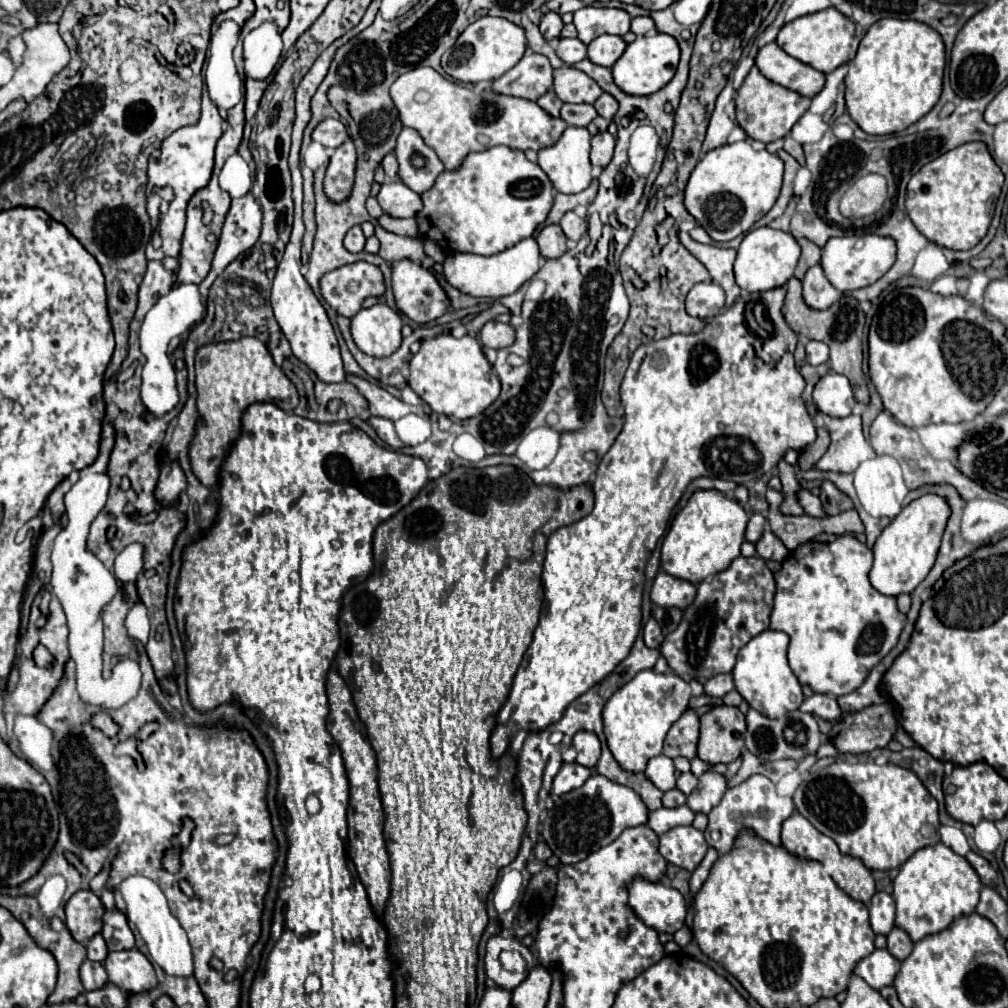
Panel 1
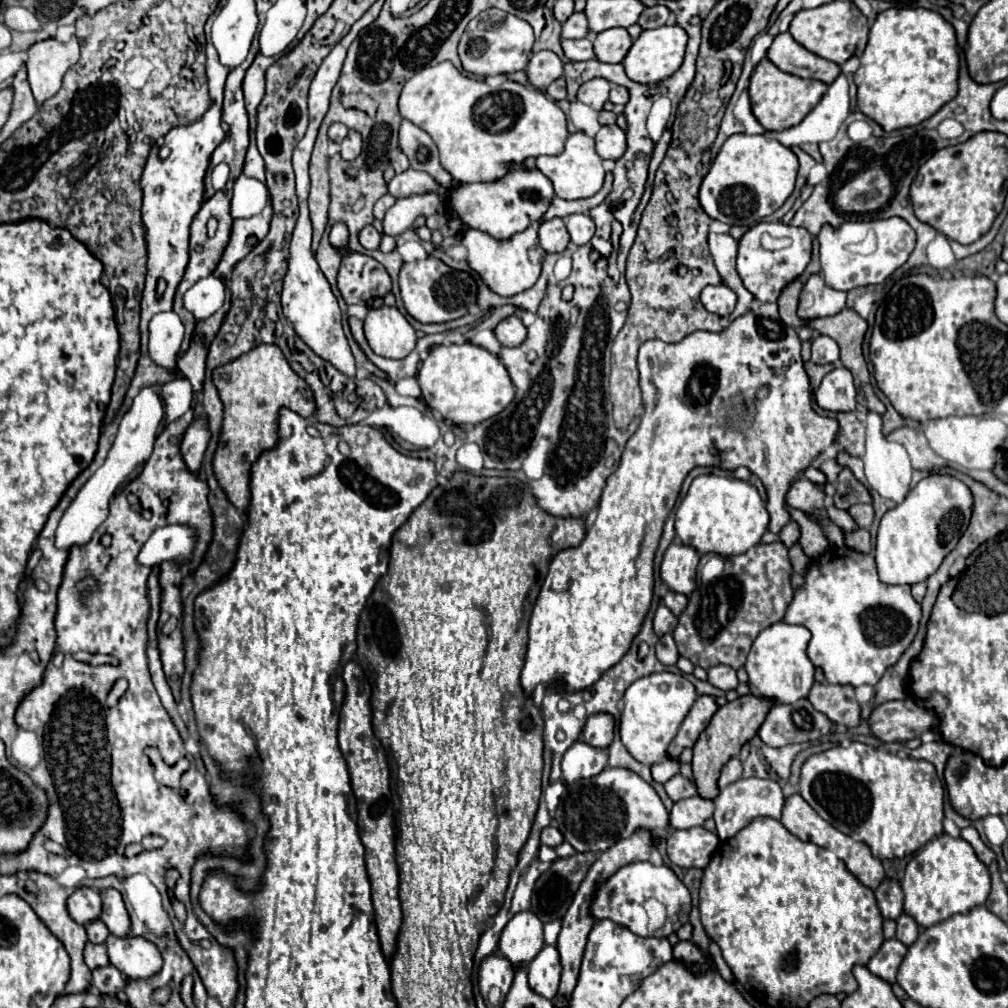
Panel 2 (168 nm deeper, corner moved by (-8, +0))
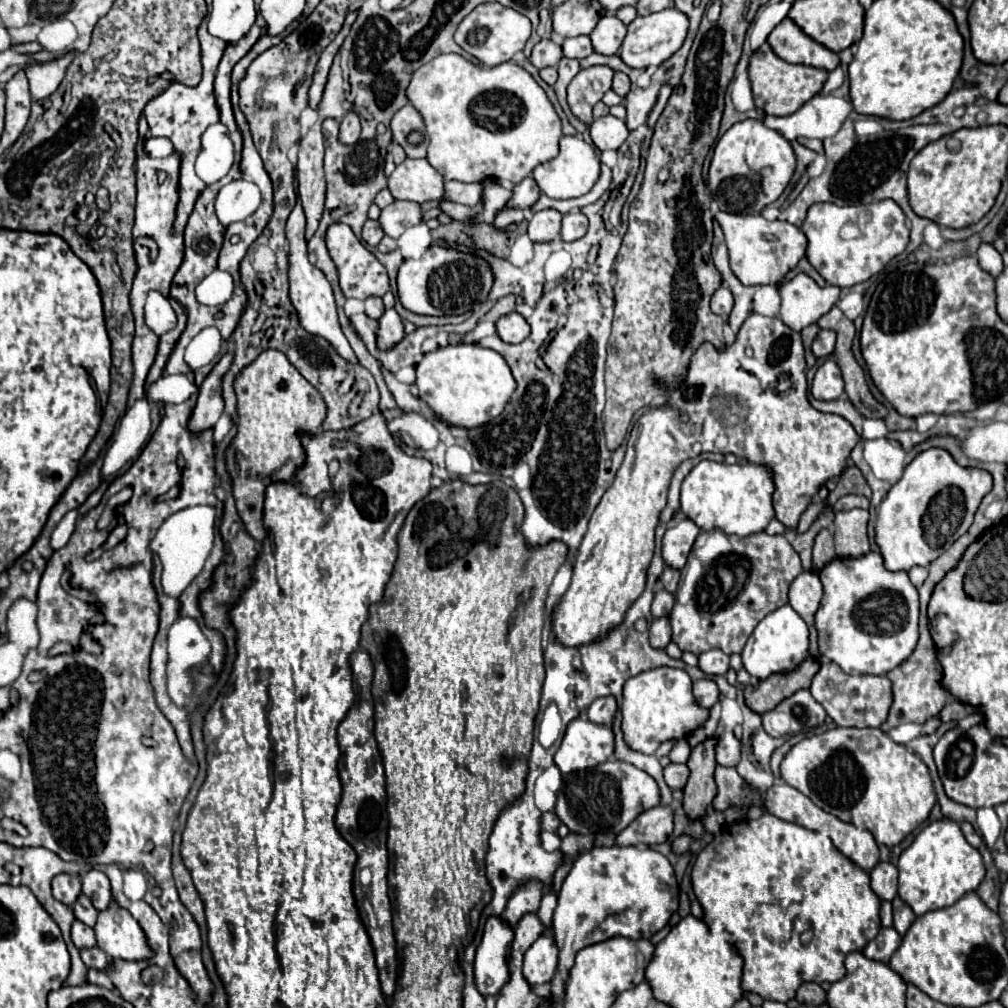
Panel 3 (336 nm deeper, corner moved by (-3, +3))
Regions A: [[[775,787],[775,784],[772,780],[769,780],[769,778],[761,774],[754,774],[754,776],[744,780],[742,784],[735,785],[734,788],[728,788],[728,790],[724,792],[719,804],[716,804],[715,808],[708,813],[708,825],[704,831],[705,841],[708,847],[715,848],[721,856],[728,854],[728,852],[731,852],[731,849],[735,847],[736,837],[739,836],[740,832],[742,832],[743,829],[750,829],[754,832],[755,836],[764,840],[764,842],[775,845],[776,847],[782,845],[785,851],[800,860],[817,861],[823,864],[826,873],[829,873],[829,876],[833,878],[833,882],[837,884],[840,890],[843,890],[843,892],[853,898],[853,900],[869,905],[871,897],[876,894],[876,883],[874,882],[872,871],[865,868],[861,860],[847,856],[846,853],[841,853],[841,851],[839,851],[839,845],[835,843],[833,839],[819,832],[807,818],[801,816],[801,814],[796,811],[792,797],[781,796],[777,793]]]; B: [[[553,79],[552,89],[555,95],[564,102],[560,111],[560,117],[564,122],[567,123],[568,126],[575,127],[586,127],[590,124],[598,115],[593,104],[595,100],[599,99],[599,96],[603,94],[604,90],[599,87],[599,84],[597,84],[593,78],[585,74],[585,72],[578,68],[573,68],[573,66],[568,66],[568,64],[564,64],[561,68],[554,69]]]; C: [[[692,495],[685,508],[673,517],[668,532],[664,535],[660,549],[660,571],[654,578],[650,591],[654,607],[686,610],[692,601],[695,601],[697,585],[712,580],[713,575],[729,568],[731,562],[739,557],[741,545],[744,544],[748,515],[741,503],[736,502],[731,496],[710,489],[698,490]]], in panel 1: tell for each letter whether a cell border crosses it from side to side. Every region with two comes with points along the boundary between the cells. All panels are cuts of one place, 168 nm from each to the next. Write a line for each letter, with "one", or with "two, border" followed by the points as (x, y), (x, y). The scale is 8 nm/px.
A: two, border (796, 811), (782, 823), (779, 829), (781, 844)
B: two, border (564, 103), (587, 102), (592, 105)
C: two, border (660, 571), (665, 571), (680, 579), (690, 580), (696, 585)

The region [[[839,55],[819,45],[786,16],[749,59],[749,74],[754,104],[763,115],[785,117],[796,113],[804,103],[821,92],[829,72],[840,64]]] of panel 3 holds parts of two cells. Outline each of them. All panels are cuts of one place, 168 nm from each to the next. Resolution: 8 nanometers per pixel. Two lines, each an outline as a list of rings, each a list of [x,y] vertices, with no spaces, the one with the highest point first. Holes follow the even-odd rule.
[[[786,16],[768,36],[774,54],[787,63],[809,65],[828,72],[840,64],[839,55],[819,45]]]
[[[765,42],[749,59],[750,65],[745,68],[749,74],[754,104],[763,115],[785,117],[796,113],[804,103],[821,92],[829,72],[825,69],[787,63],[774,54],[770,45]]]

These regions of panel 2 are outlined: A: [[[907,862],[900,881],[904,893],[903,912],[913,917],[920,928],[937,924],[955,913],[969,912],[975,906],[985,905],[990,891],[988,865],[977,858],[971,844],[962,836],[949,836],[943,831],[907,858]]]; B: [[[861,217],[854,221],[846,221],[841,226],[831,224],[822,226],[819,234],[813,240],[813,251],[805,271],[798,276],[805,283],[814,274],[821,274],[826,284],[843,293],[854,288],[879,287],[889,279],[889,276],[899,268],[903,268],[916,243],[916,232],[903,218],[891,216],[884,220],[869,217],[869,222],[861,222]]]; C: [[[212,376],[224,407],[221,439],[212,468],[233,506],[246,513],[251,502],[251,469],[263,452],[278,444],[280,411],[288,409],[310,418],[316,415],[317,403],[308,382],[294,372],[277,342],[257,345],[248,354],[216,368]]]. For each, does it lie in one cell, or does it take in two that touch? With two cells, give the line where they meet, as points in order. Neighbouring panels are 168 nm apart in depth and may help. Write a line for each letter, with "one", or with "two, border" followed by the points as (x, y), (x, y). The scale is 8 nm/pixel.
A: one
B: two, border (814, 240), (817, 242), (820, 272)
C: one

